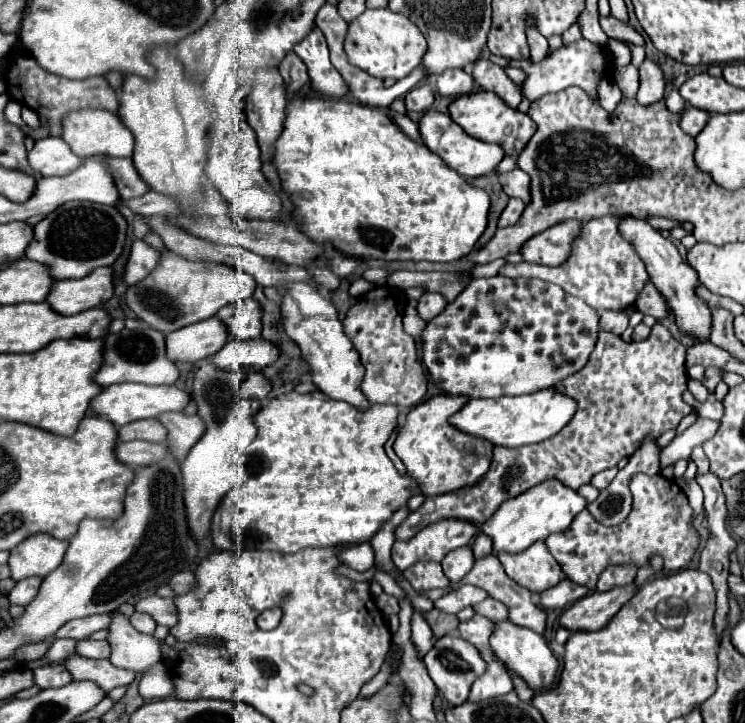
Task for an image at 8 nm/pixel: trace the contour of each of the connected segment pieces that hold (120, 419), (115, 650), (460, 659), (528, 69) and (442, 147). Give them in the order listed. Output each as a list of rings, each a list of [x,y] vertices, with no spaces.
[[[124,382],[124,384],[112,384],[112,386],[104,388],[102,394],[98,394],[92,400],[90,406],[94,408],[96,414],[110,420],[114,426],[124,426],[124,424],[136,422],[136,420],[158,418],[164,412],[182,412],[188,402],[190,402],[188,392],[184,392],[176,386],[146,386],[146,384]]]
[[[114,614],[108,642],[112,646],[110,662],[132,672],[146,672],[164,660],[162,644],[154,636],[134,630],[126,616]]]
[[[442,636],[442,638],[432,646],[432,650],[424,656],[424,662],[426,662],[428,672],[430,672],[432,680],[436,682],[442,698],[446,698],[450,706],[460,706],[460,704],[464,704],[464,702],[468,700],[472,682],[474,682],[474,680],[478,678],[478,674],[484,672],[484,668],[486,668],[486,666],[484,666],[484,660],[482,660],[480,654],[478,654],[478,650],[476,650],[470,642],[466,642],[466,640],[458,638],[458,636]]]
[[[586,38],[560,46],[558,50],[548,50],[540,62],[532,62],[528,58],[528,60],[512,60],[510,64],[516,68],[522,68],[526,72],[526,80],[522,84],[522,94],[530,102],[536,102],[544,94],[554,94],[554,92],[566,90],[570,86],[580,86],[592,100],[598,100],[600,82],[606,78],[612,78],[612,74],[614,74],[614,68],[612,68],[614,64],[612,64],[608,52],[602,46],[598,46]]]
[[[428,110],[420,118],[418,130],[420,130],[422,142],[430,148],[430,152],[440,156],[444,160],[444,164],[448,164],[448,168],[456,170],[458,174],[462,174],[466,178],[484,176],[484,174],[496,170],[496,166],[504,158],[504,150],[500,146],[486,144],[482,140],[476,140],[476,138],[468,136],[456,122],[452,122],[452,118],[448,114],[442,114],[442,112],[436,112],[436,110]]]

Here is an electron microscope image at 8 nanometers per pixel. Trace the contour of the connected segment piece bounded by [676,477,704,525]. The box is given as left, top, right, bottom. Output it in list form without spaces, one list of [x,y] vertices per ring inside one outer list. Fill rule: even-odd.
[[[683,477],[676,479],[677,484],[682,488],[684,493],[686,494],[690,506],[694,510],[694,516],[692,517],[692,525],[698,516],[698,514],[703,510],[703,501],[704,495],[702,488],[696,482],[696,480],[692,480],[691,482],[686,482]]]

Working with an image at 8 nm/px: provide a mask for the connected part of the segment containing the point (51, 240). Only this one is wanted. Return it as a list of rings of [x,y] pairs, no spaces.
[[[66,202],[34,226],[34,238],[26,256],[48,268],[54,280],[84,278],[94,268],[110,266],[126,242],[126,220],[114,206],[90,202]]]

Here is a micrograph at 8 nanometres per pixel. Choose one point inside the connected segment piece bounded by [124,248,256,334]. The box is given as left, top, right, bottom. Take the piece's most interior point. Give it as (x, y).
(178, 292)

